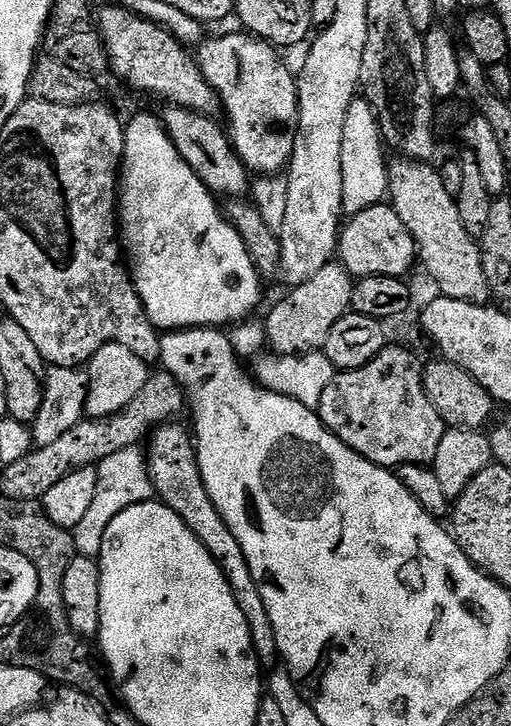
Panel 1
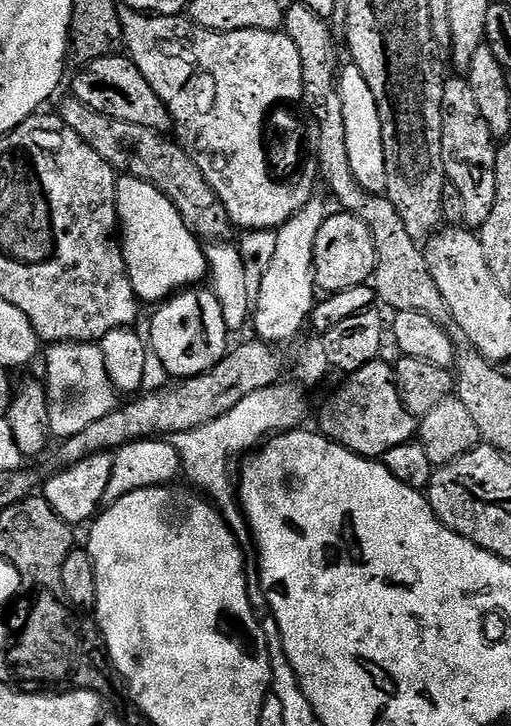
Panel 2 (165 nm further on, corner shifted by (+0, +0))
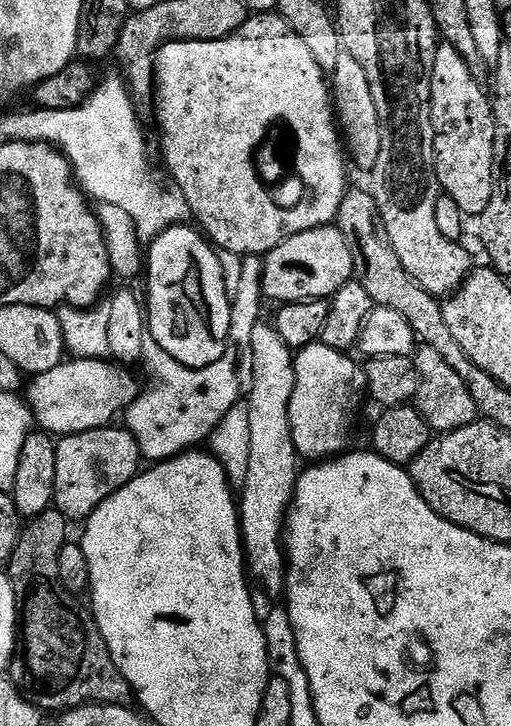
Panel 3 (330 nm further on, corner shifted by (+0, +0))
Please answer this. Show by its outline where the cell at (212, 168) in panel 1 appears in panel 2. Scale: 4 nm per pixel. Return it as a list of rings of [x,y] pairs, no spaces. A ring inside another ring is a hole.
[[[122,54],[103,56],[83,65],[72,80],[73,99],[83,102],[92,110],[110,118],[122,118],[122,122],[134,122],[134,126],[146,126],[165,134],[173,131],[172,115],[155,94],[153,87],[142,77],[142,72],[131,59]]]

